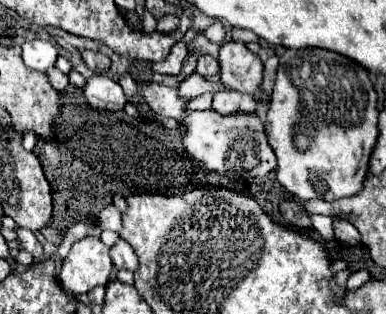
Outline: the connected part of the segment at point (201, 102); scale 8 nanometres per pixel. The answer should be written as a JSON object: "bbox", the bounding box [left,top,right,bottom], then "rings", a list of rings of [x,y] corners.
{"bbox":[188,93,214,111],"rings":[[[204,93],[200,97],[194,97],[188,101],[188,111],[194,111],[194,109],[210,109],[212,107],[212,97],[214,93]]]}

